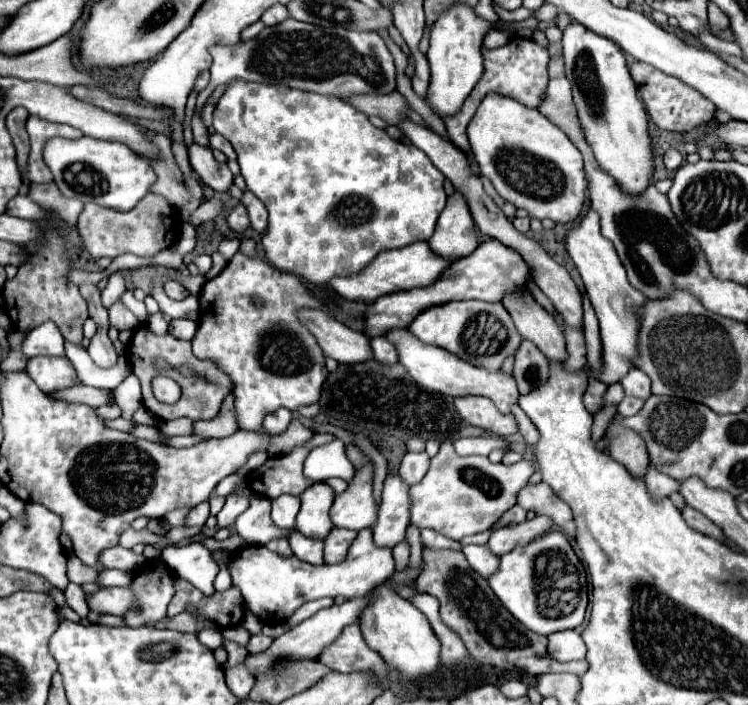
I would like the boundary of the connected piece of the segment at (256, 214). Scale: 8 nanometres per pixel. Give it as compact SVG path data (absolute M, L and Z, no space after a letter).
M244 191L244 195L242 195L240 203L242 203L242 205L246 205L246 209L248 209L252 229L254 229L254 231L258 231L258 233L262 233L262 231L266 229L266 223L268 223L268 221L266 221L266 219L268 219L268 211L266 211L266 207L262 205L262 201L260 201L254 193Z

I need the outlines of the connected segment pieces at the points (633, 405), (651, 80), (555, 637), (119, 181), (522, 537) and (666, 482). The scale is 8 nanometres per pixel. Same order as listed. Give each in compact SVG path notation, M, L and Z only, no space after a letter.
M624 397L622 403L618 405L618 413L622 413L624 417L630 417L634 415L638 409L642 409L644 405L644 399L636 399L636 397Z
M634 61L634 63L628 63L628 71L634 79L638 87L638 93L646 105L646 111L650 115L650 119L660 127L660 129L668 129L668 131L678 131L678 133L684 133L684 131L690 131L694 127L700 127L708 121L712 121L714 117L714 103L708 101L706 97L702 97L696 89L688 87L686 83L678 81L676 77L670 77L658 69L654 69L652 65L646 65L642 61Z
M556 631L548 635L548 655L556 661L584 659L586 645L578 631Z
M54 137L44 147L44 161L66 197L76 197L82 203L92 201L116 211L130 211L136 207L136 203L146 197L156 181L152 163L124 143L98 141L90 137L80 137L76 141Z
M542 515L532 519L532 521L524 521L520 525L506 525L506 527L496 529L490 535L488 547L494 555L502 557L504 553L510 553L516 545L526 545L534 537L540 537L550 527L552 527L552 521L548 517L542 517Z
M652 465L646 471L646 485L648 485L648 491L654 497L668 497L670 491L678 489L678 481L674 481L672 477L656 471Z

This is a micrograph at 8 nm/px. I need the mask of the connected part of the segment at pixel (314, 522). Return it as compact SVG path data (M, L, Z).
M326 483L310 485L302 495L302 507L296 517L296 531L312 539L326 539L334 529L328 513L334 503L334 489Z

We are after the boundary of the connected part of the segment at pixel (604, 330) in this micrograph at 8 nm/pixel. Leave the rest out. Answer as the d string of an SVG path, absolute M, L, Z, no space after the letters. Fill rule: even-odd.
M588 209L582 219L570 227L566 235L566 249L576 269L584 281L588 299L596 311L600 321L600 335L604 345L604 369L600 375L588 369L588 373L606 385L618 383L632 367L630 359L636 357L636 333L638 333L638 309L646 303L646 297L634 289L626 279L626 269L618 255L614 253L614 245L600 233L600 217L594 209Z

